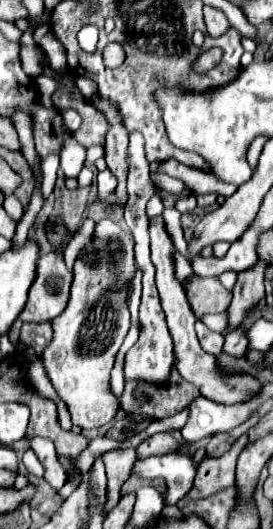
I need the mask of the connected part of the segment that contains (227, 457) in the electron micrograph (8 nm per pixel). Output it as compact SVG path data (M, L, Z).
M246 433L239 440L235 440L233 446L223 456L219 456L219 458L205 458L199 464L197 476L195 476L195 482L193 482L193 488L179 502L181 508L187 502L191 502L191 500L207 498L211 494L217 494L221 490L225 490L225 488L231 488L235 484L235 464L237 464L237 458L239 458L241 450L247 444L247 437Z

